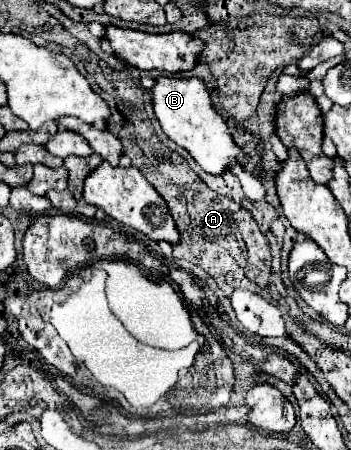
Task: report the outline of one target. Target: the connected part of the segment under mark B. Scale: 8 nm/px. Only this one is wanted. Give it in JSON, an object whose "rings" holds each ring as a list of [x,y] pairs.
{"rings":[[[160,77],[156,79],[156,87],[152,89],[152,105],[154,113],[162,125],[162,131],[180,147],[184,147],[194,161],[210,175],[224,175],[232,169],[232,165],[244,165],[246,155],[234,143],[228,125],[222,115],[216,113],[210,97],[210,89],[202,79],[174,79]]]}

